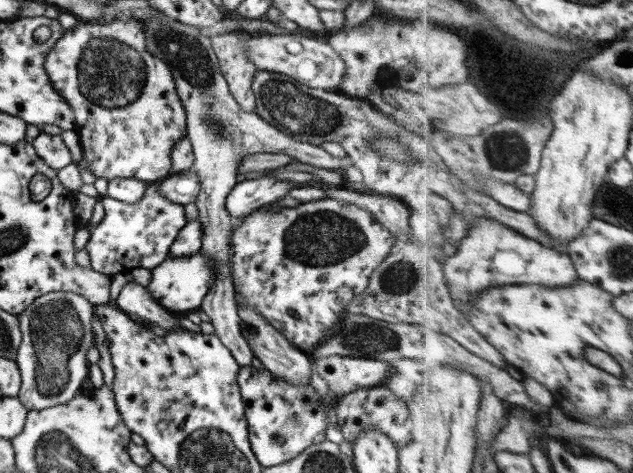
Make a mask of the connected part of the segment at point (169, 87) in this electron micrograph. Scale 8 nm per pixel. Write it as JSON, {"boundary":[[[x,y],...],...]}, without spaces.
{"boundary":[[[116,18],[111,20],[111,23],[101,22],[88,22],[87,20],[79,19],[79,22],[74,28],[65,30],[62,37],[54,42],[51,46],[50,53],[46,56],[46,62],[44,62],[44,71],[48,75],[48,79],[52,82],[52,87],[62,95],[62,99],[70,105],[70,109],[74,111],[74,125],[77,131],[81,143],[82,155],[78,165],[81,165],[84,169],[90,169],[95,177],[105,177],[106,179],[120,178],[134,178],[140,181],[147,181],[148,183],[159,182],[172,174],[171,171],[171,153],[176,143],[184,139],[187,136],[186,126],[186,111],[178,92],[176,92],[176,83],[174,83],[174,77],[170,74],[170,69],[166,67],[166,63],[158,59],[158,56],[152,54],[147,49],[147,43],[145,40],[145,27],[141,20],[137,18],[130,18],[126,22],[117,20]]]}

